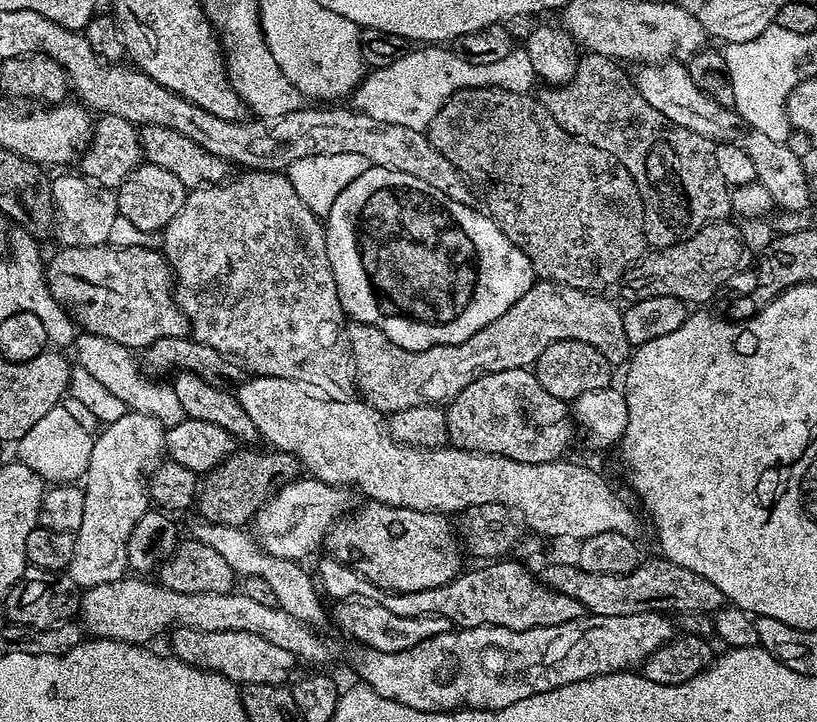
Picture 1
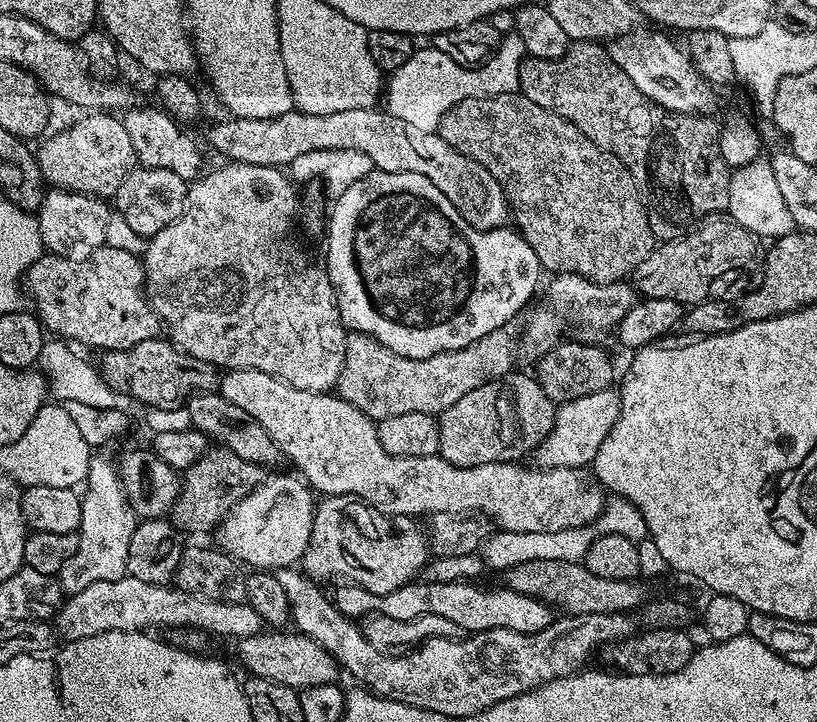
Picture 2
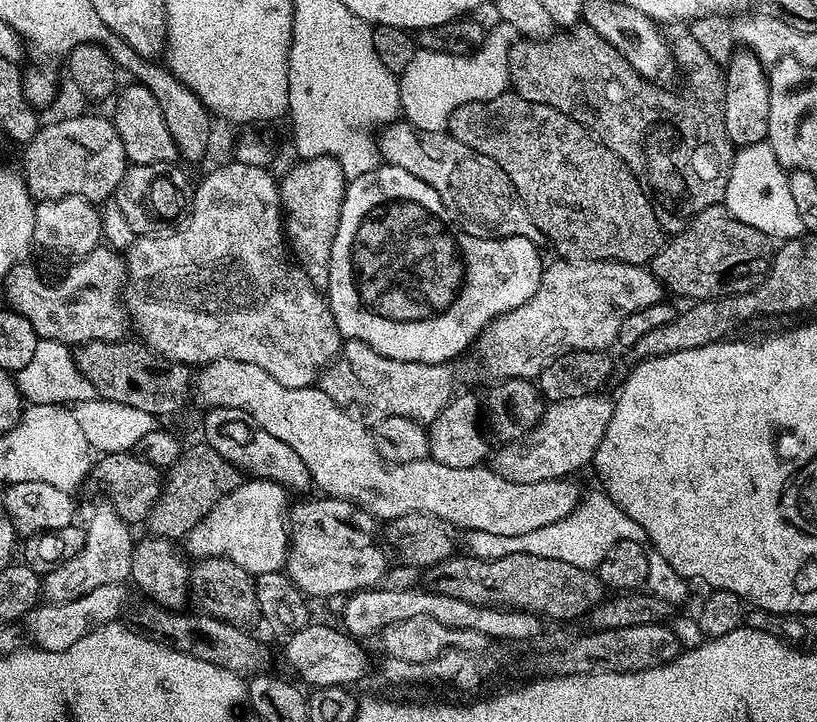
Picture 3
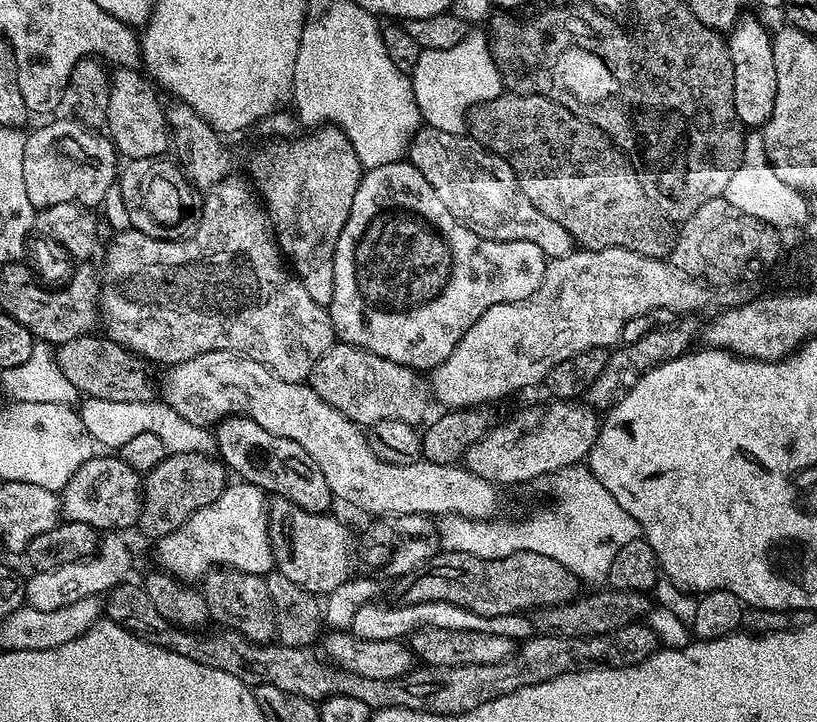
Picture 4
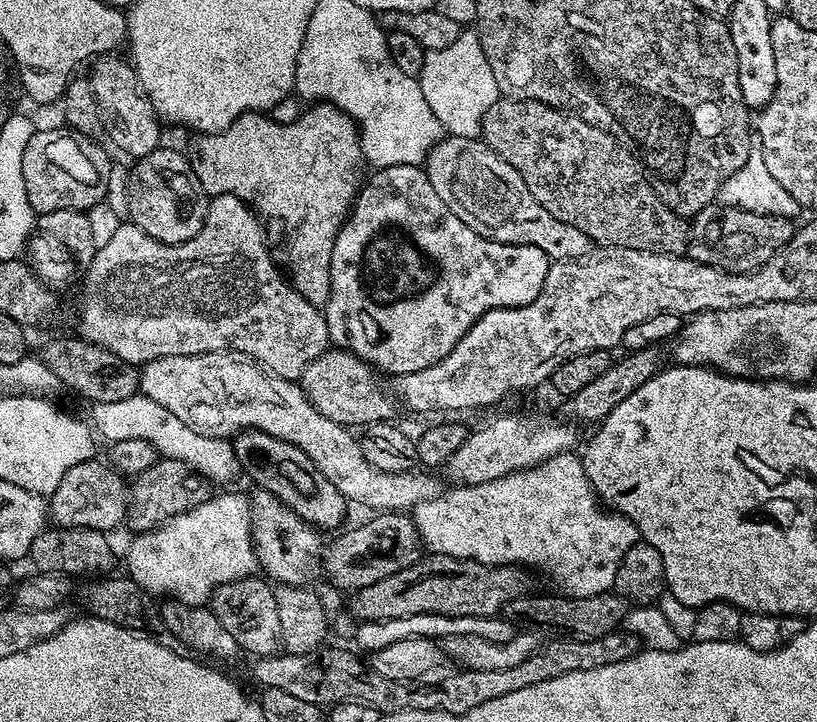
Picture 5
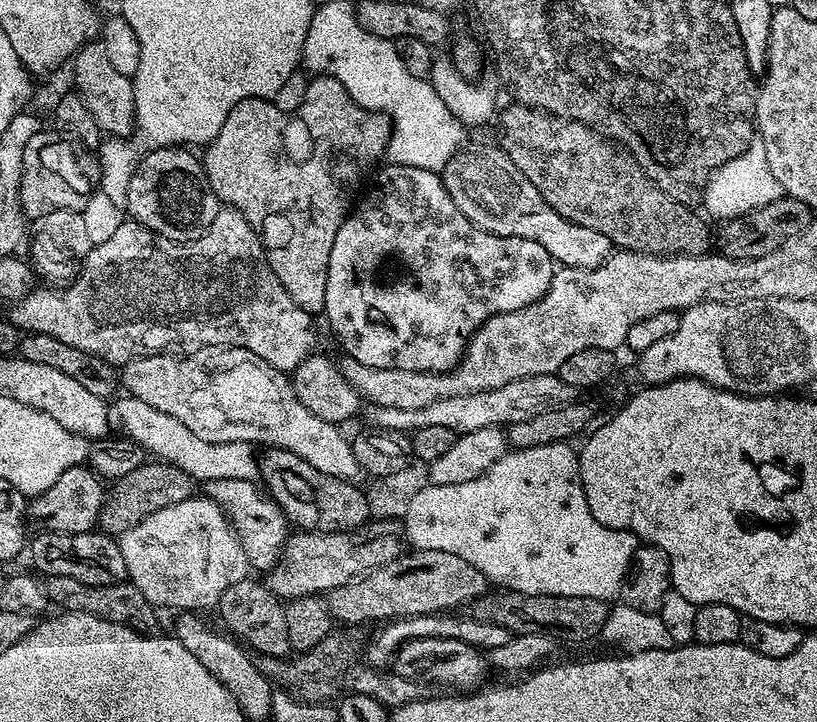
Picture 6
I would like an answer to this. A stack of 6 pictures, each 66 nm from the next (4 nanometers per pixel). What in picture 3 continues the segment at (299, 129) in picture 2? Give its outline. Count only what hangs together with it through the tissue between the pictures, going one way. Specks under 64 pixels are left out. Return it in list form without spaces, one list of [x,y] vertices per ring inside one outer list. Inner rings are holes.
[[[393,122],[379,129],[378,147],[383,163],[410,170],[414,178],[422,178],[422,182],[438,190],[455,219],[471,235],[491,240],[525,237],[538,242],[543,239],[540,227],[518,198],[506,170],[494,158],[478,154],[478,150],[466,146],[466,142],[458,142],[447,131],[427,132],[407,122]]]

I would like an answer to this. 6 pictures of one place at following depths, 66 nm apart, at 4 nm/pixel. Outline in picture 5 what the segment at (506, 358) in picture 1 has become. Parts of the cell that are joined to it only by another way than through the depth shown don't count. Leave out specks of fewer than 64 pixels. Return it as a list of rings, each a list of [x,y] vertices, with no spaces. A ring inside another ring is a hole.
[[[332,346],[318,358],[314,358],[310,366],[306,366],[298,383],[318,414],[326,414],[326,418],[330,418],[332,422],[356,430],[361,426],[391,421],[396,408],[398,409],[397,401],[385,385],[384,388],[380,385],[379,378],[381,379],[371,364],[358,358],[353,352]]]

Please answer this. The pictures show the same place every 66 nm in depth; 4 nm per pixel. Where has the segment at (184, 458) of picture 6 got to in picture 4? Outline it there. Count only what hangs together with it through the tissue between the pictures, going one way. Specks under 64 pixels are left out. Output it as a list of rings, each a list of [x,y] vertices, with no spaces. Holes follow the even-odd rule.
[[[85,397],[81,404],[78,411],[83,425],[97,445],[108,447],[105,449],[118,450],[126,442],[130,442],[135,435],[144,433],[157,435],[170,454],[198,452],[210,454],[216,449],[216,439],[208,428],[200,427],[182,418],[173,407],[161,399],[146,402],[111,402],[110,399]]]

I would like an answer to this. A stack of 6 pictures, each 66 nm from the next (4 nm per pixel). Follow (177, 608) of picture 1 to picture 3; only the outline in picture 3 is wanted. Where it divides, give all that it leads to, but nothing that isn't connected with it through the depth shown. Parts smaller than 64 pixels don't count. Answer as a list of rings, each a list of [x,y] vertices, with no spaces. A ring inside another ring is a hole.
[[[124,584],[98,586],[98,590],[90,590],[90,594],[82,594],[82,598],[74,598],[70,602],[41,602],[26,617],[26,632],[37,649],[41,652],[61,652],[70,650],[78,638],[86,638],[90,630],[103,624],[115,624],[121,619],[124,607],[128,604],[128,592]]]

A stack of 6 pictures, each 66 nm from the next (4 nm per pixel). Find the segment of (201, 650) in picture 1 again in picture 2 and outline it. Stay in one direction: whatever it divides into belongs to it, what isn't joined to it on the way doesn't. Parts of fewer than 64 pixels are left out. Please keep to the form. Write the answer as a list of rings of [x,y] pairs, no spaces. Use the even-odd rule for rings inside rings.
[[[261,630],[252,636],[239,637],[237,644],[240,645],[236,652],[240,655],[241,666],[248,671],[246,673],[295,690],[321,688],[323,684],[335,685],[336,675],[341,675],[342,669],[334,657],[314,638],[305,636],[303,632],[288,631]]]

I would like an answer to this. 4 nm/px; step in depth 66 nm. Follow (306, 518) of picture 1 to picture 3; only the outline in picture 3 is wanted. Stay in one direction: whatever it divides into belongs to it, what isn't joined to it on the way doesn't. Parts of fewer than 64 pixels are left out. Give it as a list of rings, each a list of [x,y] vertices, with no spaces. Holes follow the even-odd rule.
[[[255,478],[245,479],[194,530],[186,537],[189,557],[225,556],[230,562],[238,562],[242,570],[258,574],[281,571],[288,562],[290,539],[289,493],[280,484]]]

